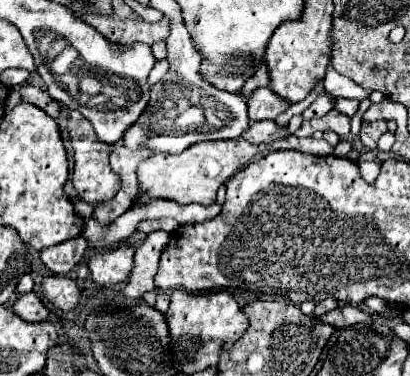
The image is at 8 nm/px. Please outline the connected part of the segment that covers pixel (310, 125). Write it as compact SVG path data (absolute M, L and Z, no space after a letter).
M329 111L325 117L321 119L309 119L303 121L303 125L295 131L295 137L311 137L315 131L335 131L341 137L349 135L349 117L339 113L339 111Z

